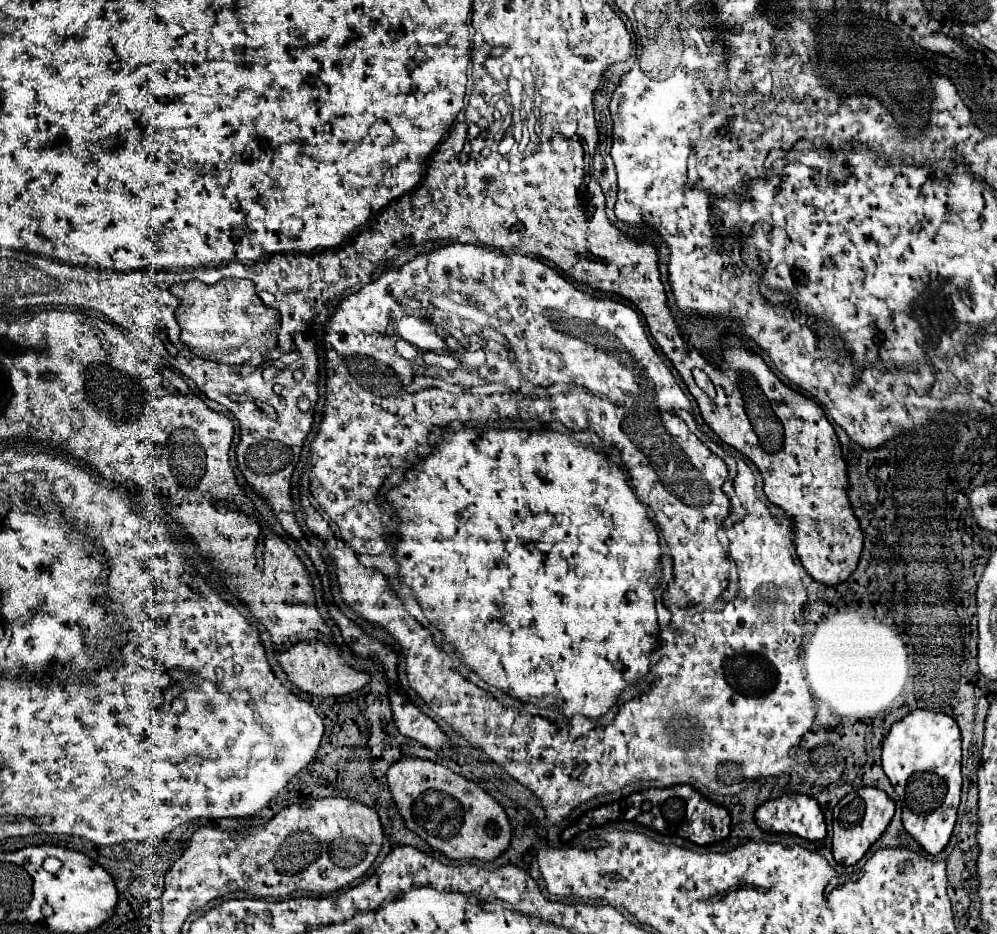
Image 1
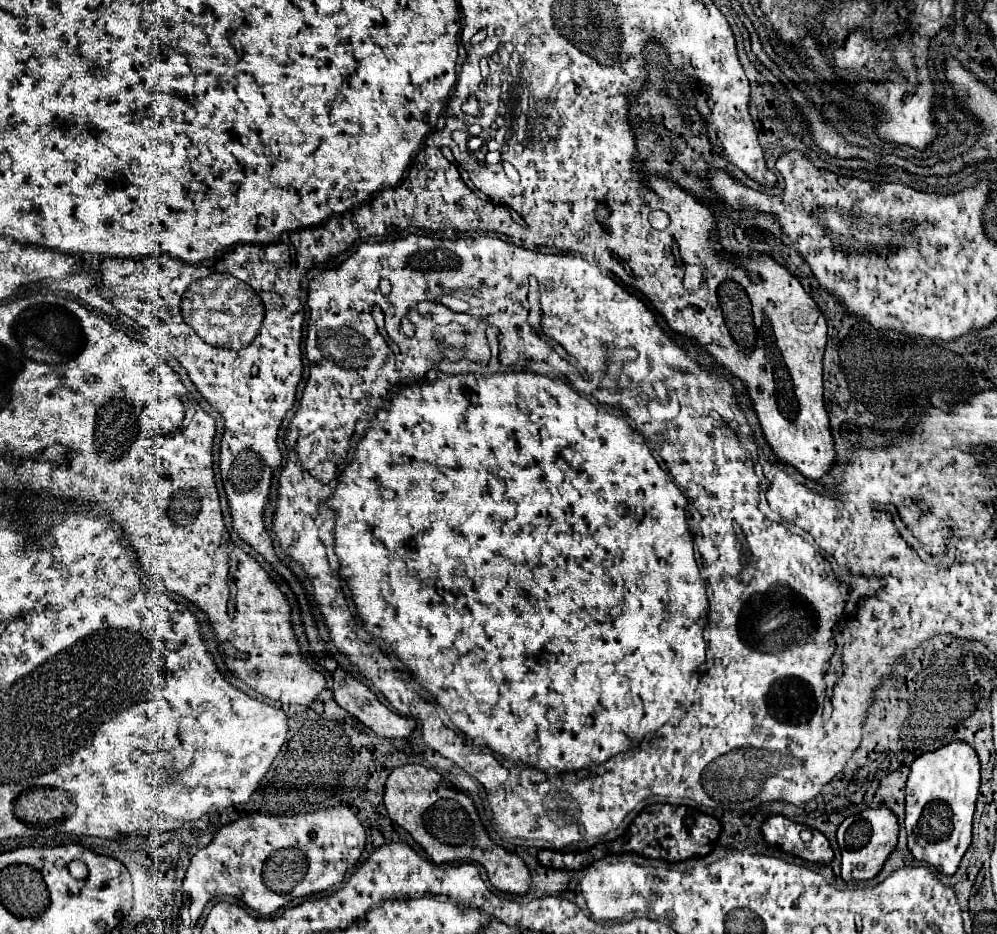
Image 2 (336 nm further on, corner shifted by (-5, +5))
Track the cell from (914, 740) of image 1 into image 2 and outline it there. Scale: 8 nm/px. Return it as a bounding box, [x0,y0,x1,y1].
[906,741,980,875]

